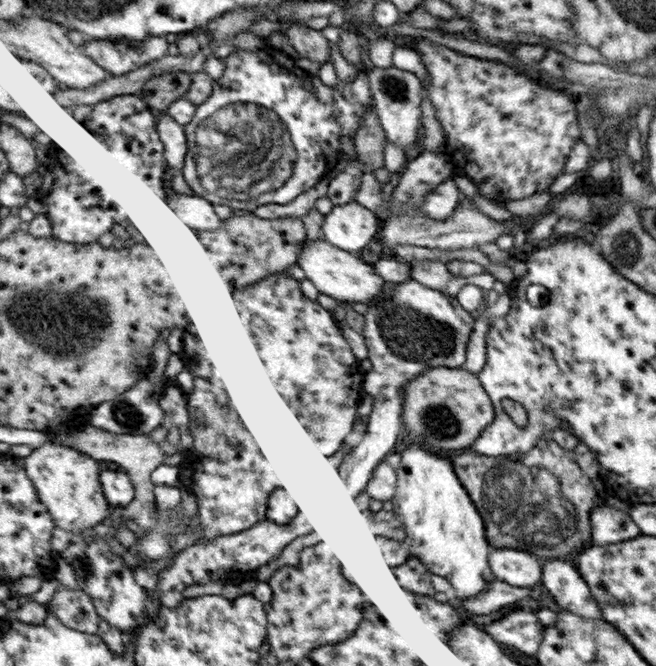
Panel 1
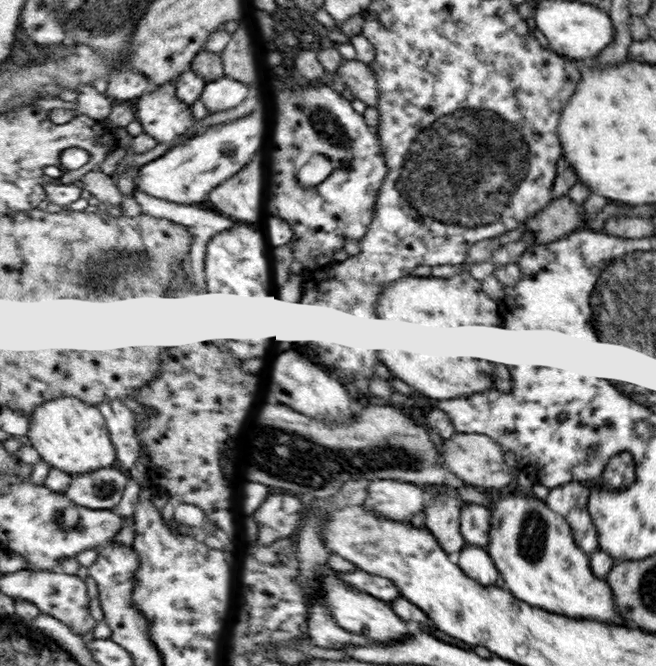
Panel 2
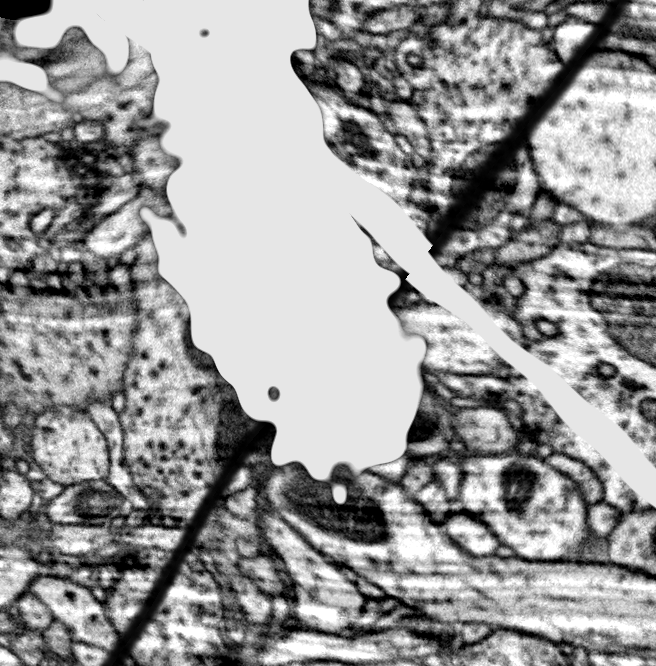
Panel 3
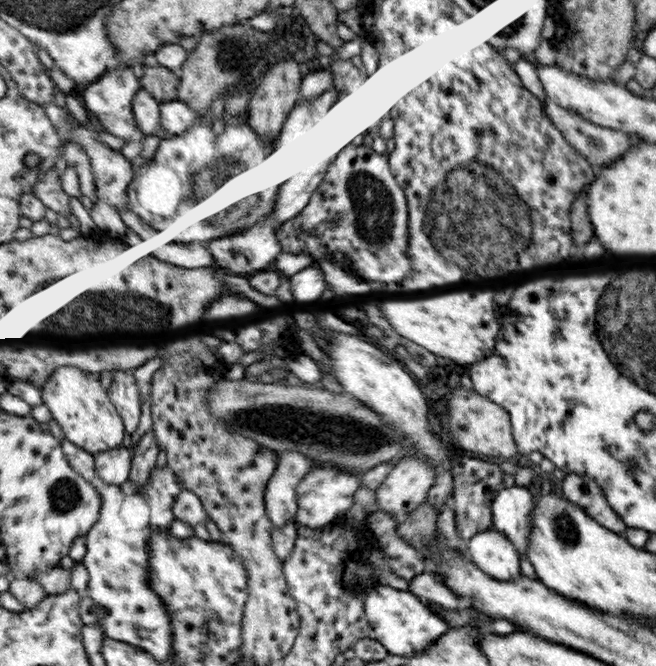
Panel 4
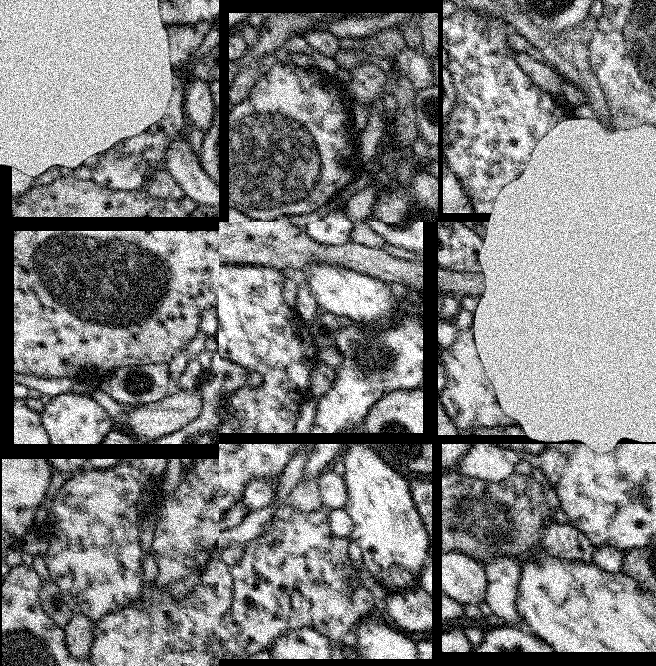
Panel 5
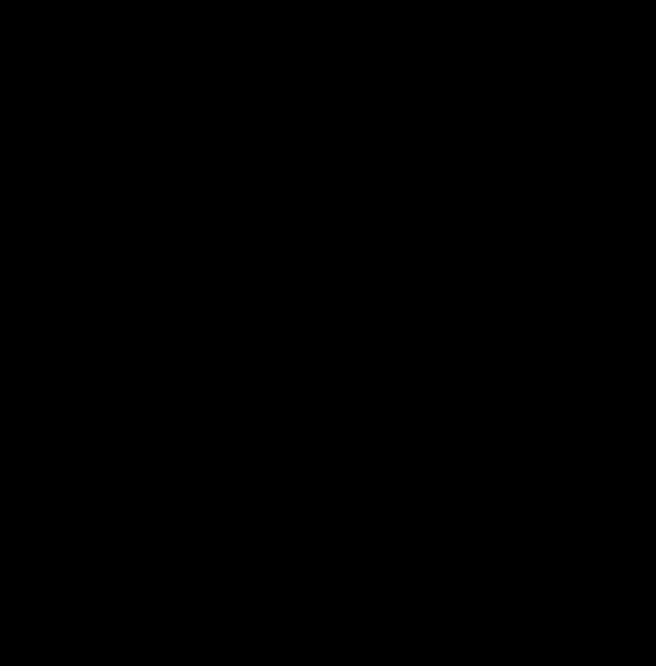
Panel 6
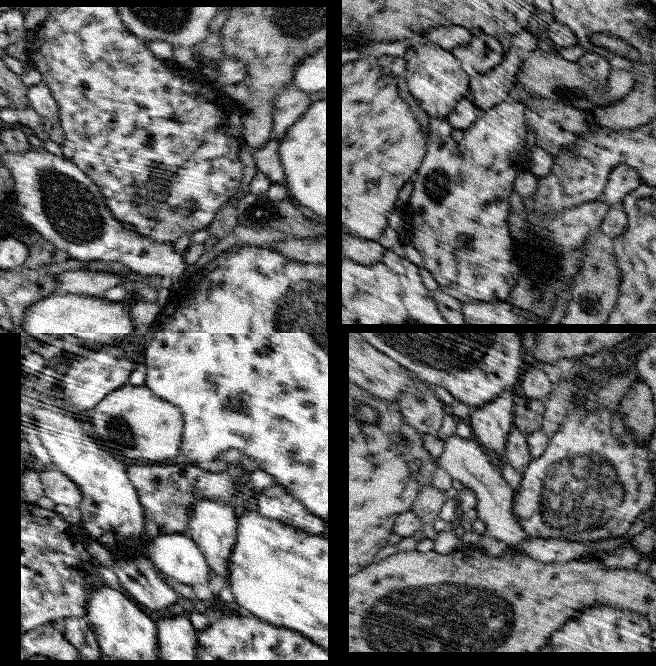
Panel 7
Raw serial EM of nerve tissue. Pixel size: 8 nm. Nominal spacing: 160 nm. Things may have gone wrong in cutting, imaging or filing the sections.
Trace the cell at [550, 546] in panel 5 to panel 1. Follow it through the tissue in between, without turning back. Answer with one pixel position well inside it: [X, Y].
[609, 526]

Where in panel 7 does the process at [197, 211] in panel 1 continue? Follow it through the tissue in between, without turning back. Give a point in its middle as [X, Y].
[466, 461]

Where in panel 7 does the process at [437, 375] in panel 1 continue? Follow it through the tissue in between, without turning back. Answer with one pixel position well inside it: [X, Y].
[131, 425]

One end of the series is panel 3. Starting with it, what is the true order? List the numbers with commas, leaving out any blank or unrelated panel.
3, 2, 4, 7, 5, 1

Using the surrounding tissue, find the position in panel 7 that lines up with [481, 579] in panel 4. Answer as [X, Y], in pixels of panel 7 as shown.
[170, 574]

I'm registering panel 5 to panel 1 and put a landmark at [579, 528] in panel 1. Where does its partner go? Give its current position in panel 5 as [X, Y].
[539, 556]

